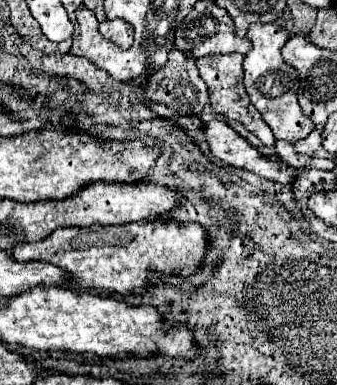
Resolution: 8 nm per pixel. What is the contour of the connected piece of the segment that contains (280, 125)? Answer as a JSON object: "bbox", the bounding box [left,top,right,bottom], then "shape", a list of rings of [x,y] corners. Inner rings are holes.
{"bbox":[244,23,314,143],"shape":[[[278,23],[268,25],[252,25],[248,27],[246,37],[252,41],[252,51],[244,59],[244,87],[250,95],[250,103],[256,107],[256,111],[262,115],[264,123],[270,125],[276,139],[284,139],[288,143],[296,143],[298,139],[304,139],[312,129],[314,123],[302,113],[298,101],[296,101],[296,89],[298,89],[298,73],[284,63],[280,49],[288,41],[288,31]]]}

